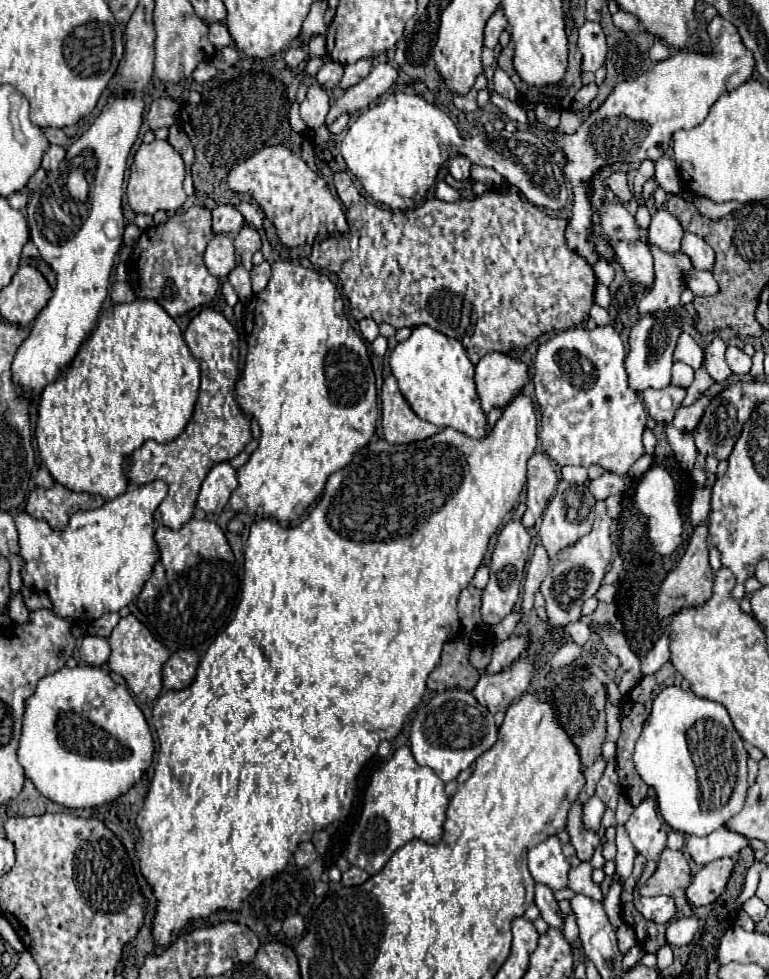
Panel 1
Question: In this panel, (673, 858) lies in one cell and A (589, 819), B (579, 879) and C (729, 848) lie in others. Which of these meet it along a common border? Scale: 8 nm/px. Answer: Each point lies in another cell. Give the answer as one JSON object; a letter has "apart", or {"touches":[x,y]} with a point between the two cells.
{"A":"apart","B":"apart","C":{"touches":[687,856]}}

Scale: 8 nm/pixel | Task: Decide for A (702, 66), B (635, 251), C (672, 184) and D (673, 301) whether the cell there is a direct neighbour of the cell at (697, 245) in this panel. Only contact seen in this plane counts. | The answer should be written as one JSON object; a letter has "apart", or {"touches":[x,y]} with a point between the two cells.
{"A":"apart","B":"apart","C":"apart","D":{"touches":[688,257]}}

